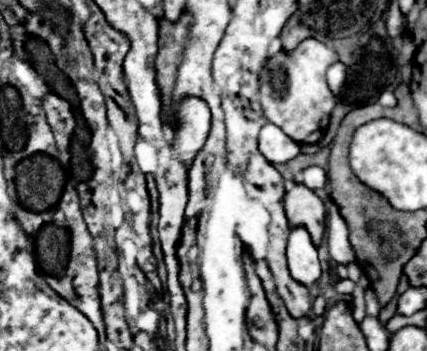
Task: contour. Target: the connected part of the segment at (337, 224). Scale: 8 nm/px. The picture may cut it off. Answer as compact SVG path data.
M328 203L328 249L334 263L350 263L354 261L354 251L348 241L348 227L342 215L338 215L338 207Z

